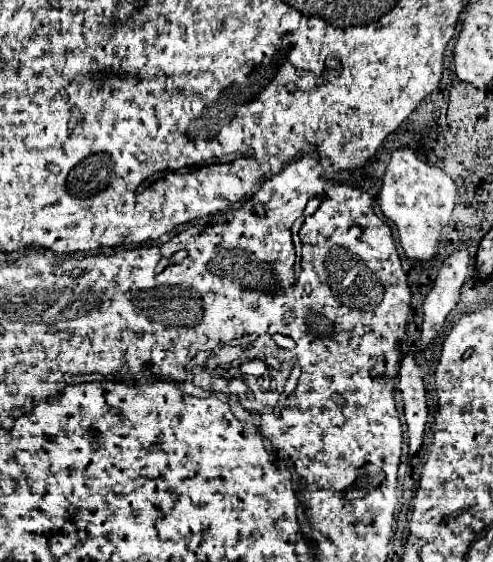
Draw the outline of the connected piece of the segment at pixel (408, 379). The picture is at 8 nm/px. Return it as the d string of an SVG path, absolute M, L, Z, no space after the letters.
M412 355L404 357L398 373L398 389L404 401L404 419L408 427L408 447L410 457L414 457L422 447L422 433L428 417L426 391L422 381L422 371Z

